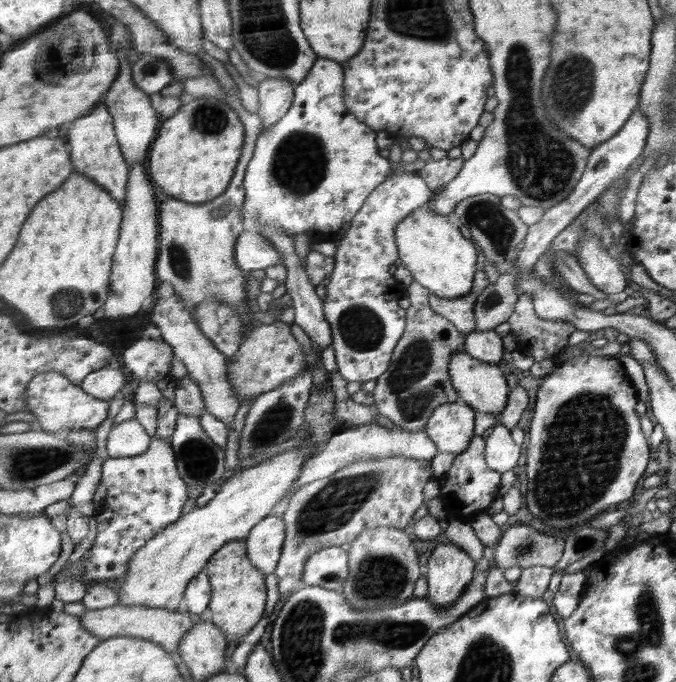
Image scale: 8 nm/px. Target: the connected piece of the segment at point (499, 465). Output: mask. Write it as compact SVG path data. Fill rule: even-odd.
M496 425L494 430L492 430L492 434L486 438L485 442L485 463L487 467L492 470L496 470L496 472L506 472L506 470L512 470L516 463L518 462L518 458L520 456L520 445L516 445L514 440L511 438L511 431L504 426Z

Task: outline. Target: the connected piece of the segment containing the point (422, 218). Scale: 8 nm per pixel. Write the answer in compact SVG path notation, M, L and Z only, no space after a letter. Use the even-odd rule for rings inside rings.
M428 203L408 213L395 230L395 243L401 260L414 281L424 285L436 296L460 299L470 294L472 276L476 274L476 246L466 240L456 226L450 224L449 215L436 214Z

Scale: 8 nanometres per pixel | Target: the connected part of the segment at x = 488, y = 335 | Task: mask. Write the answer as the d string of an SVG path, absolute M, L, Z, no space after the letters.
M492 330L472 331L466 334L465 346L468 356L487 363L498 364L503 356L503 338Z

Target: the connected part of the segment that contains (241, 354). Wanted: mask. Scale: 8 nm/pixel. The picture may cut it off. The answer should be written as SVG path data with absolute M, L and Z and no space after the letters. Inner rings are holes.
M279 320L259 324L256 330L243 339L236 355L227 358L229 379L239 394L240 402L270 393L272 389L288 383L292 377L309 370L302 347L290 332L290 327L290 324Z

